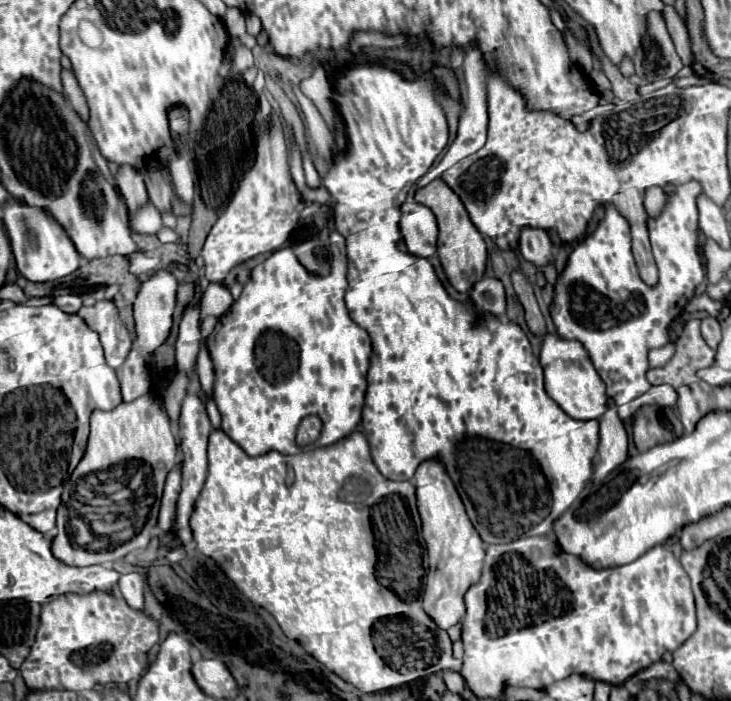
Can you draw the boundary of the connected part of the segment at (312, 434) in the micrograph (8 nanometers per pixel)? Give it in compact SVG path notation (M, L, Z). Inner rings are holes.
M313 415L304 418L297 430L297 444L301 447L313 444L320 436L321 429L322 422L319 417Z

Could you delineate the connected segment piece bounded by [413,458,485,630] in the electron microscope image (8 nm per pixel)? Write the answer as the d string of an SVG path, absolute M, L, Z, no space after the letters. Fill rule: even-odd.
M437 458L423 460L413 480L417 488L417 510L421 518L423 540L427 544L427 554L429 554L423 610L437 622L439 628L447 630L453 624L457 624L465 614L463 594L467 592L469 584L475 584L481 576L485 548L441 460Z

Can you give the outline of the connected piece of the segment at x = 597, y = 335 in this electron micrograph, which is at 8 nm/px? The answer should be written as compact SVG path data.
M697 182L681 184L673 194L669 194L665 208L657 218L647 218L647 232L653 248L653 256L659 270L659 280L655 286L649 286L641 280L639 270L635 266L631 254L631 230L625 216L621 216L613 204L607 206L605 218L597 224L595 232L583 238L573 252L569 254L563 272L559 274L553 286L553 302L551 302L551 318L557 328L557 334L565 340L577 340L587 350L597 374L607 384L607 396L615 404L627 404L641 394L645 394L651 384L645 380L645 372L649 370L647 352L653 348L661 348L669 342L669 326L681 314L681 296L683 304L687 304L695 292L695 288L705 278L705 264L701 260L701 242L699 242L699 226L697 226L697 196L701 194L701 186Z

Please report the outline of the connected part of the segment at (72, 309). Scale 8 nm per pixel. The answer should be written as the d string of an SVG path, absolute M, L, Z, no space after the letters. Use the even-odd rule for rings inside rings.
M69 294L69 296L57 296L53 302L55 302L57 308L61 308L61 310L67 312L67 314L75 314L75 312L81 308L81 298L75 296L75 294Z

